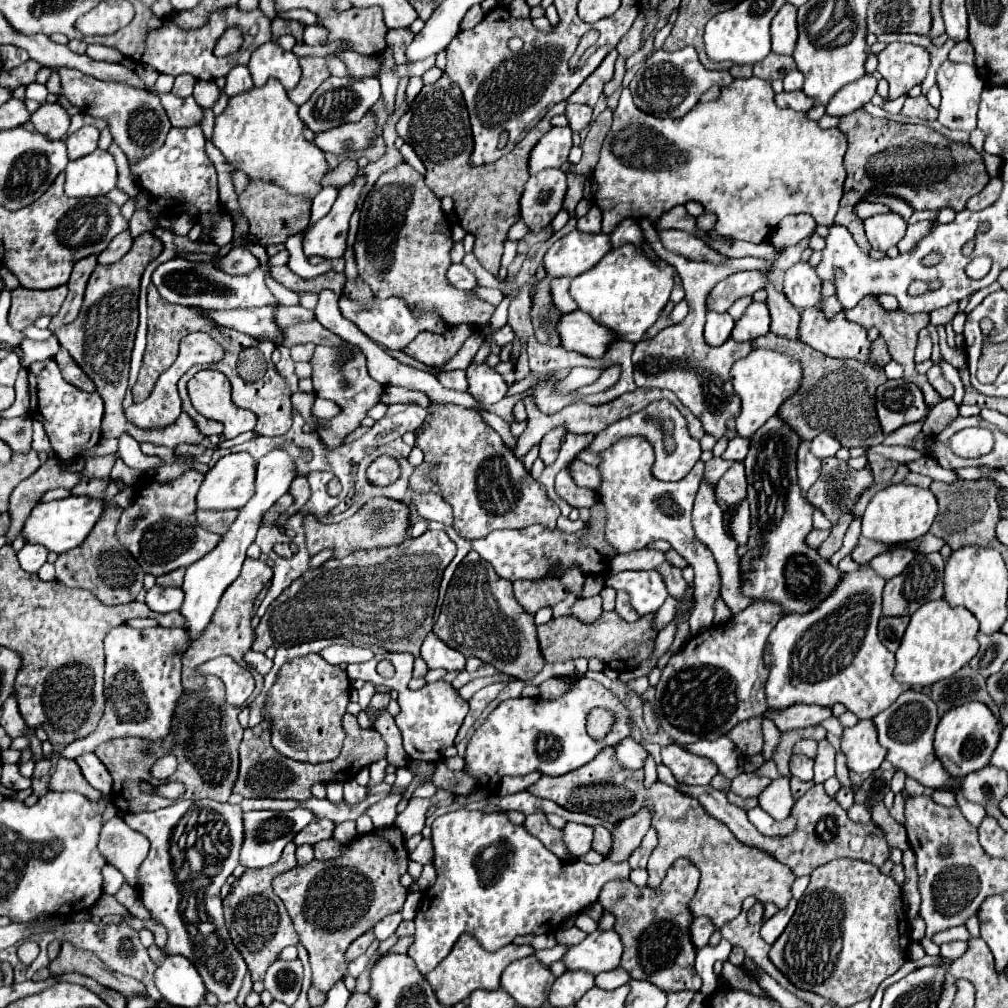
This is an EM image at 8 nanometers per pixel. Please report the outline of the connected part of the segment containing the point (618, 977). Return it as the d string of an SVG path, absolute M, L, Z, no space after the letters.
M617 967L617 969L613 969L613 971L599 973L599 975L595 977L595 985L601 987L601 989L617 989L617 987L625 985L629 979L631 979L631 977L629 977L621 967Z

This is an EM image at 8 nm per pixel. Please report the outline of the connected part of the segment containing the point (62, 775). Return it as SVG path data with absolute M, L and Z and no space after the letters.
M59 761L57 763L57 771L51 777L49 789L51 791L77 791L77 793L85 795L91 801L105 799L105 795L101 791L97 791L95 787L91 787L85 781L85 777L83 777L77 761Z

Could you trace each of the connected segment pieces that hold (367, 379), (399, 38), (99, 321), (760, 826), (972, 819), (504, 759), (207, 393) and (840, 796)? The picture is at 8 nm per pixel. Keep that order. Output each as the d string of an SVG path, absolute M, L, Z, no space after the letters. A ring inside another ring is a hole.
M317 347L313 357L311 357L311 367L313 367L313 387L315 387L315 395L317 397L323 397L323 399L331 399L335 401L339 407L341 407L341 415L329 419L321 431L319 431L319 437L321 441L327 445L327 447L337 447L343 443L345 435L349 435L351 431L355 431L361 423L361 419L367 415L367 411L379 403L379 397L383 393L383 385L379 385L375 379L371 379L369 371L367 371L367 365L365 365L365 357L363 355L355 355L353 359L347 361L347 367L343 369L337 369L333 365L335 361L335 351L333 349L327 349L327 347Z
M389 29L385 41L387 47L393 51L395 63L405 63L405 49L413 41L413 33L409 29Z
M143 233L133 241L133 247L129 253L111 265L97 265L85 291L83 307L79 317L63 325L55 331L55 337L59 339L61 347L65 347L71 357L77 361L77 365L91 377L91 381L97 387L97 393L105 401L105 415L103 415L103 437L119 437L121 433L133 435L139 443L149 441L155 445L165 445L169 449L177 449L179 445L199 445L205 435L195 429L195 421L187 417L187 413L181 413L177 423L165 427L165 429L139 429L133 423L129 423L123 415L123 395L127 391L127 375L129 375L129 359L133 351L133 341L139 325L139 279L145 271L145 267L157 259L163 251L163 243L151 235Z
M761 807L747 811L749 821L755 825L755 829L763 835L789 835L795 829L795 821L787 817L785 821L775 821L769 813L765 813Z
M957 787L957 803L959 807L963 809L963 815L965 819L973 825L973 827L979 827L983 817L985 817L985 807L983 805L975 805L975 803L969 803L963 795L961 795L961 789Z
M581 677L577 685L557 701L543 701L539 697L519 697L501 701L483 725L473 733L465 751L465 773L479 781L477 787L499 787L503 777L527 775L541 771L545 775L565 775L591 761L601 749L613 747L617 741L629 737L631 715L619 699L603 685ZM593 707L609 709L615 715L611 731L603 739L593 739L585 731L585 717Z
M213 369L199 371L187 385L193 407L207 419L221 421L225 425L225 439L233 439L245 431L253 431L257 425L255 413L235 407L231 401L229 379Z
M841 787L835 799L837 799L837 803L847 811L847 809L853 805L853 789L851 789L851 787Z

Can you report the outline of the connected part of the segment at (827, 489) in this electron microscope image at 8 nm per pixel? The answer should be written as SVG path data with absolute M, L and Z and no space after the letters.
M835 457L821 461L821 475L815 485L807 491L807 501L817 505L831 523L837 523L857 493L873 485L873 475L867 469L853 471L845 461Z

